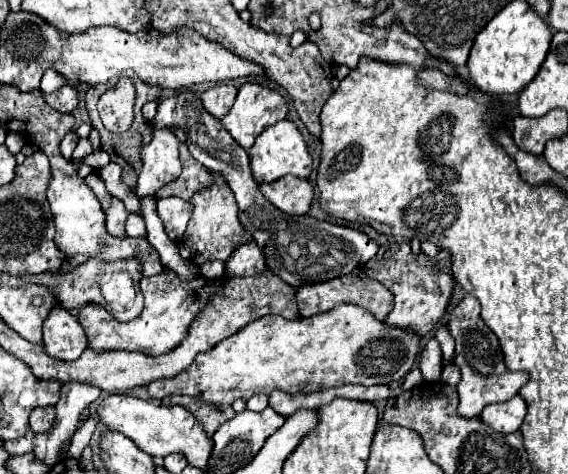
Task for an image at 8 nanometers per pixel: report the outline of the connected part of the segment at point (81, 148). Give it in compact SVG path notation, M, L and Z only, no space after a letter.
M80 138L72 154L72 158L79 161L93 152L93 147L87 138Z

